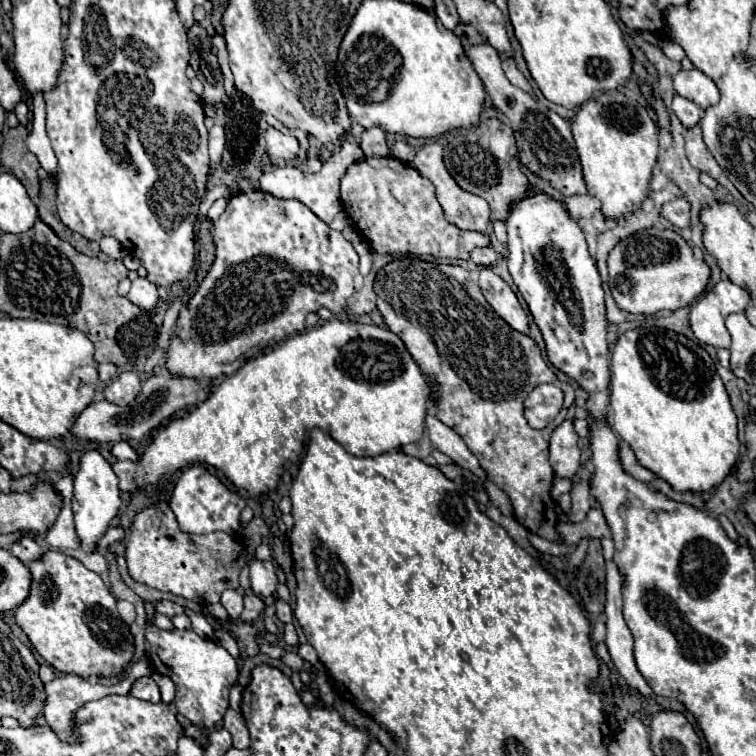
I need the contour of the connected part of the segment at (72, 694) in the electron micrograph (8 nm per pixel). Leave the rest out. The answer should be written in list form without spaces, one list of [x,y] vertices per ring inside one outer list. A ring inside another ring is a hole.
[[[76,674],[56,676],[52,682],[44,684],[46,702],[44,702],[44,718],[46,722],[60,734],[62,740],[72,740],[72,718],[80,706],[90,700],[104,698],[108,694],[116,694],[124,690],[124,682],[114,686],[102,686],[98,682],[88,682]]]

